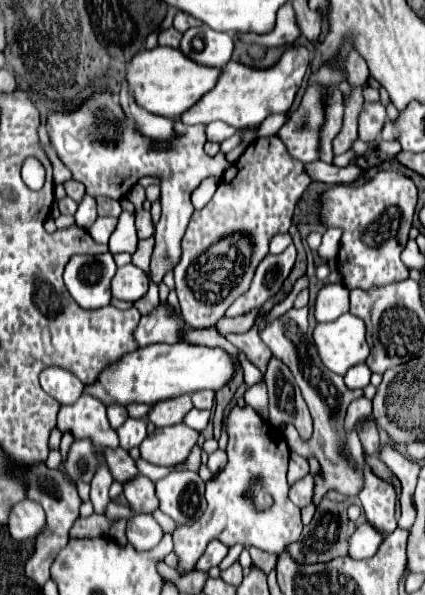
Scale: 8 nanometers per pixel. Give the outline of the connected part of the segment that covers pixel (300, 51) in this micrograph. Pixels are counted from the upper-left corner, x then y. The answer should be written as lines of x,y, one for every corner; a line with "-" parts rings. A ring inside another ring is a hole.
292,44
286,46
282,58
270,68
252,68
242,62
228,62
218,84
196,106
184,112
180,120
184,124
210,124
214,120
222,120
234,128
262,124
270,114
290,110
308,72
310,60
311,53
306,47

